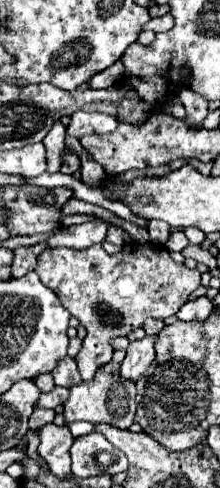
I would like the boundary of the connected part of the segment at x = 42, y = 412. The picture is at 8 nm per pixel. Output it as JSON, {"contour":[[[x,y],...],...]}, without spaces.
{"contour":[[[35,408],[35,412],[29,418],[29,432],[39,432],[41,426],[51,424],[55,418],[55,412],[52,409]]]}

